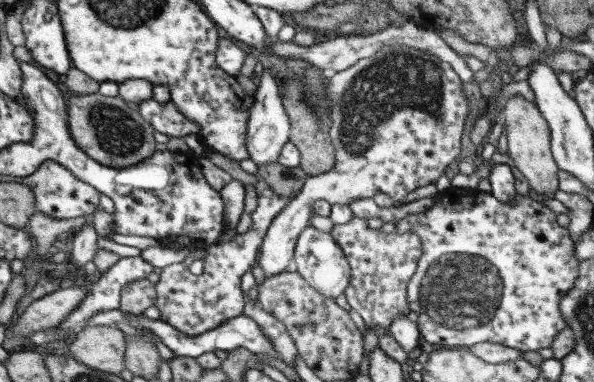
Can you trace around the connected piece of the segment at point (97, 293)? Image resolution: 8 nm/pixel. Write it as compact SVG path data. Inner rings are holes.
M139 256L120 257L112 266L101 273L96 282L89 283L87 295L72 309L70 314L56 326L61 334L80 330L86 320L99 312L119 308L120 289L133 280L145 279L153 266Z

